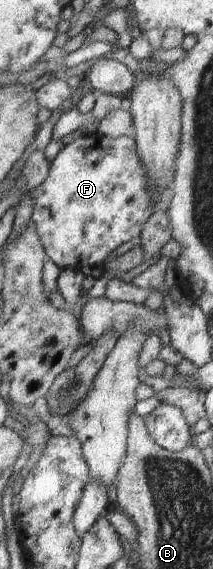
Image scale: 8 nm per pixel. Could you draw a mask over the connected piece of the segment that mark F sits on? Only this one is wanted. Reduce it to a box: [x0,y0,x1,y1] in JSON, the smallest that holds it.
[20,134,158,269]

